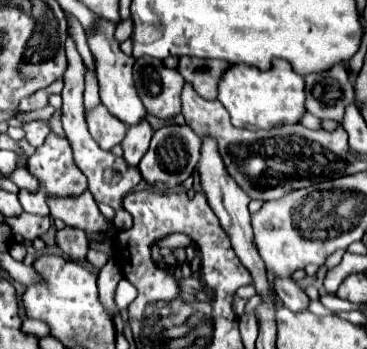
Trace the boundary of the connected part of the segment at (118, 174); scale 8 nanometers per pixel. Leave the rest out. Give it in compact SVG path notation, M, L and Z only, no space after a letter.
M68 36L64 45L66 58L68 58L68 68L64 72L64 90L62 90L62 124L66 138L72 146L74 152L74 162L82 170L82 174L88 178L88 190L94 194L96 202L104 202L112 208L122 208L124 194L128 194L140 180L138 168L128 168L120 158L116 158L112 152L100 150L100 146L92 140L88 128L86 128L86 118L84 118L84 104L82 104L82 92L84 92L84 74L86 66L82 62L82 56L76 50L76 42L72 36Z

